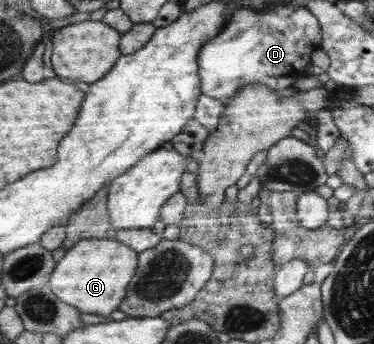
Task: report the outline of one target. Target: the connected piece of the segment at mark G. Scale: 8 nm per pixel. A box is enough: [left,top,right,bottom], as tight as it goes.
[49,238,139,318]

